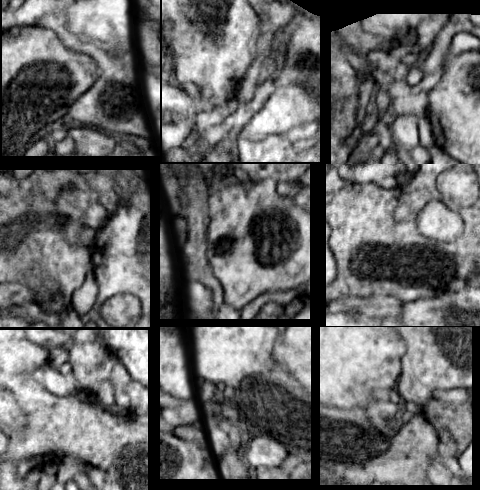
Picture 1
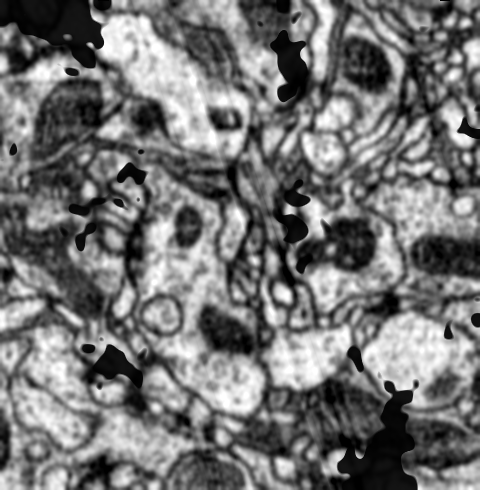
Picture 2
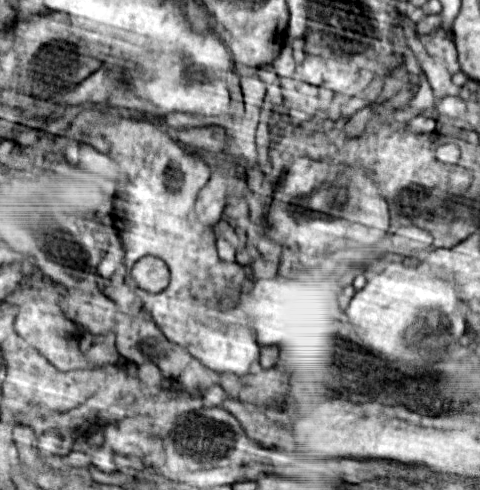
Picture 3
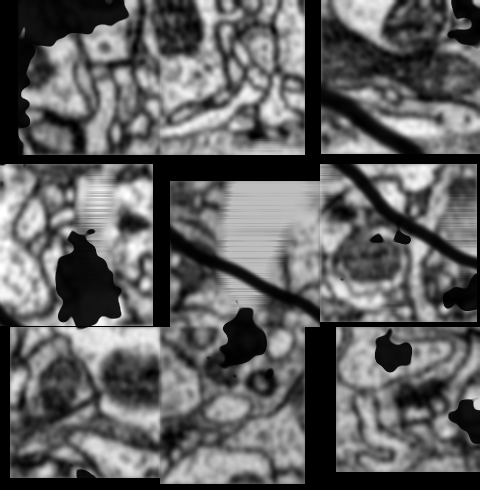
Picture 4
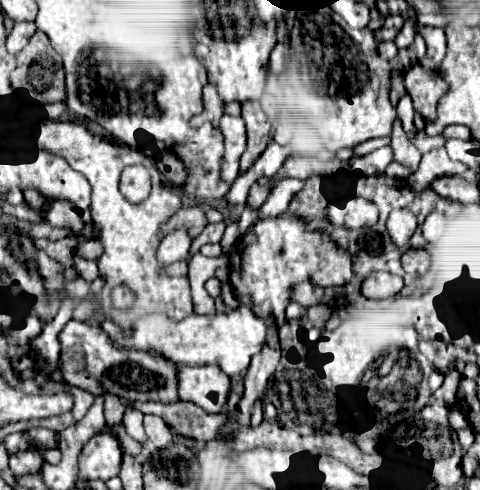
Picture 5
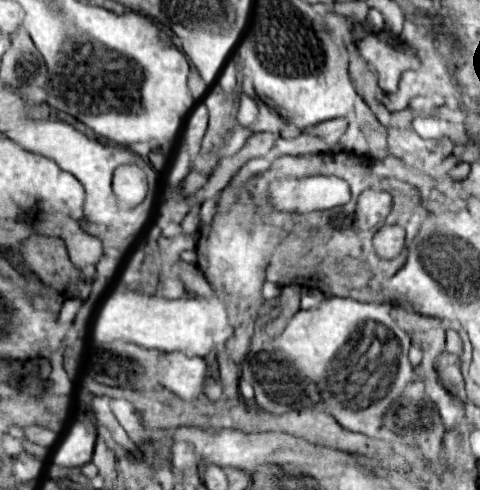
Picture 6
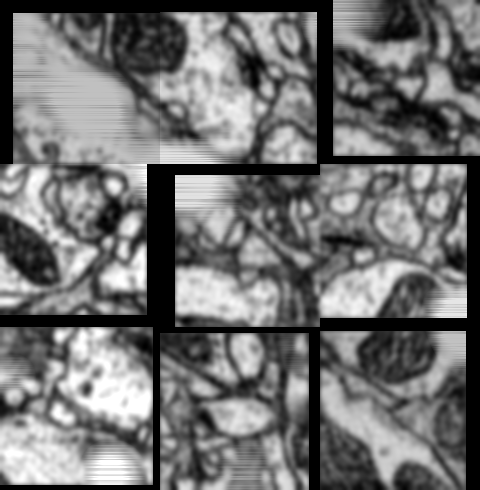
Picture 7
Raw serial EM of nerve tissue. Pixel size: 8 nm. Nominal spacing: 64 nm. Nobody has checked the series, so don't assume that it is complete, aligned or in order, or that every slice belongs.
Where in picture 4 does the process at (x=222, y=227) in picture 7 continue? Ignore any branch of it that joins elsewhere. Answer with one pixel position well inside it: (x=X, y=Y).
(x=34, y=221)

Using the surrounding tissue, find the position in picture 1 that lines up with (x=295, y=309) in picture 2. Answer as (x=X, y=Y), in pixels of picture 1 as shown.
(x=205, y=303)

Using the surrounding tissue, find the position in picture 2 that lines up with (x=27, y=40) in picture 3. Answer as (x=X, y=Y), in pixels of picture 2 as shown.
(x=47, y=77)

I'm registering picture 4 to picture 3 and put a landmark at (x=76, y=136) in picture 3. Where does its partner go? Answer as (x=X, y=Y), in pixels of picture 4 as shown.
(x=80, y=460)

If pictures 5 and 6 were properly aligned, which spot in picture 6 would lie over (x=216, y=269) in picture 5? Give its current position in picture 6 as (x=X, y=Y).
(x=182, y=251)

